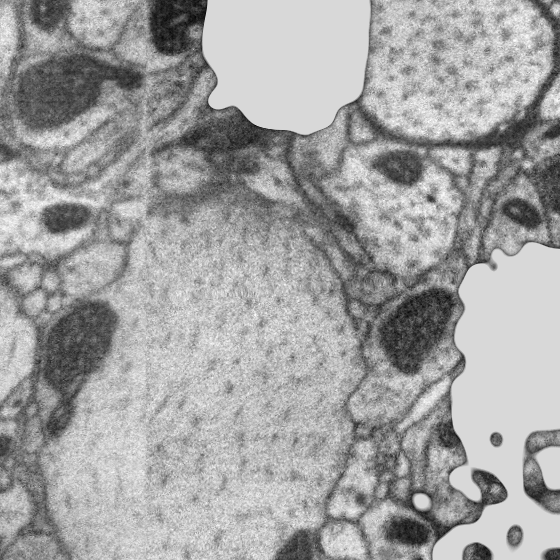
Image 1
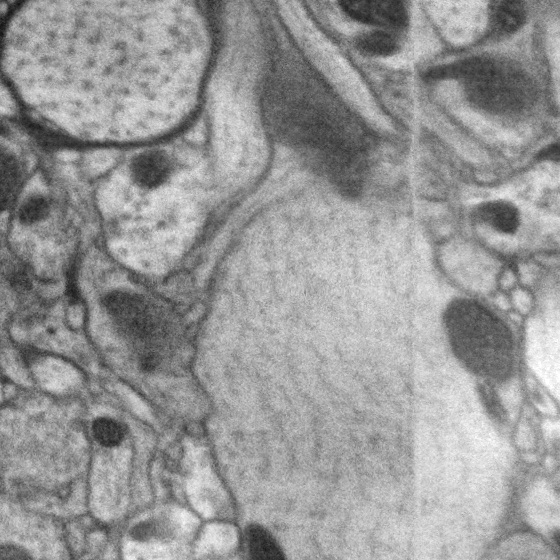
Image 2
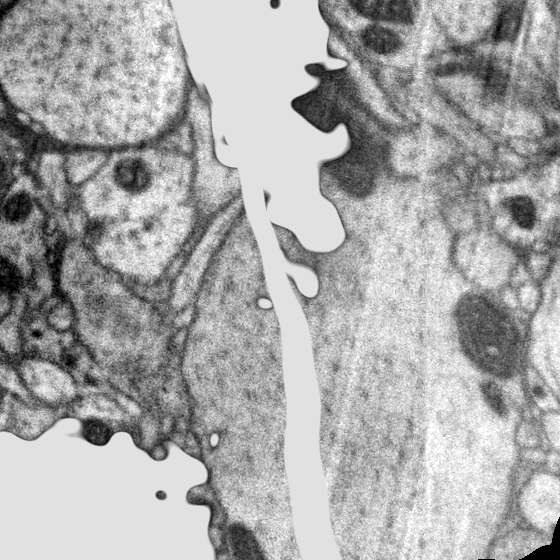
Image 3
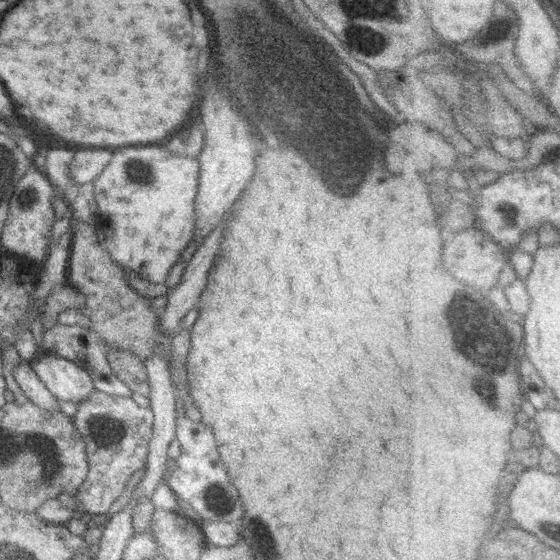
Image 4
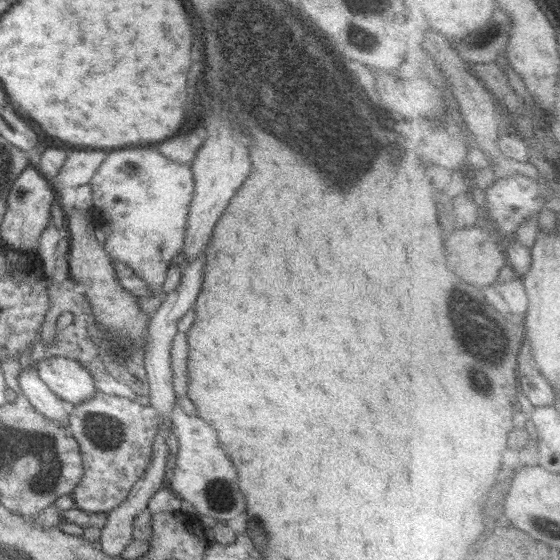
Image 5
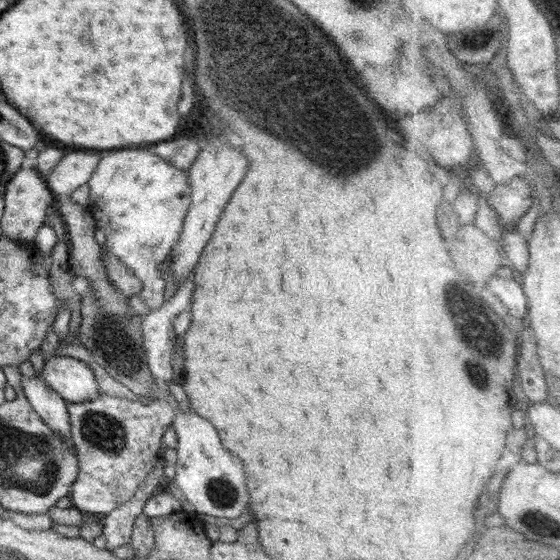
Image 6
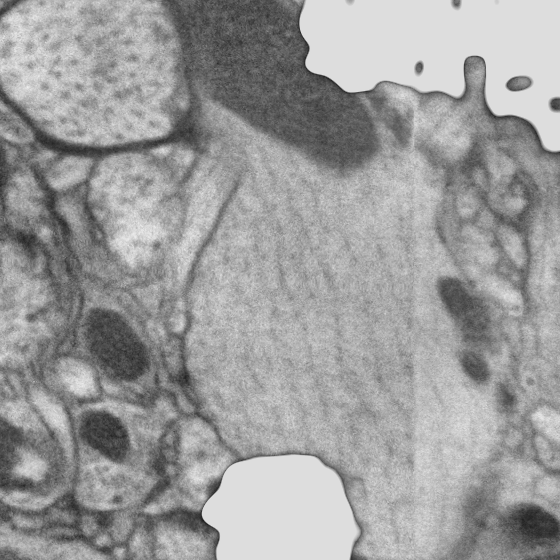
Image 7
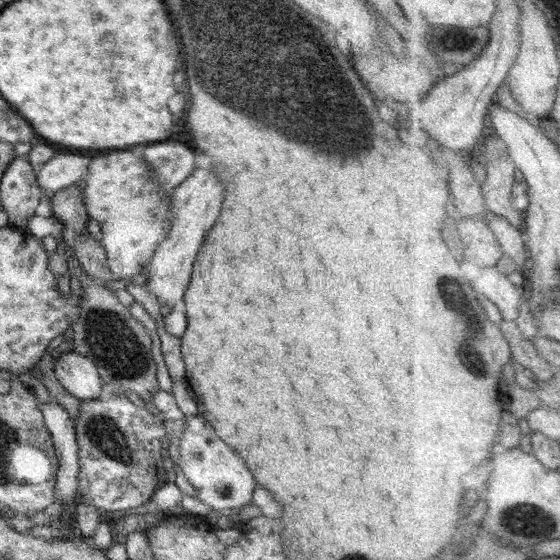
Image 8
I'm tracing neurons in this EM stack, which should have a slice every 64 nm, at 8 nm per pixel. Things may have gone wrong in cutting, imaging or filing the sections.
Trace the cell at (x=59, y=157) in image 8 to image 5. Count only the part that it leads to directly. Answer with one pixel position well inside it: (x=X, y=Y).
(x=81, y=167)

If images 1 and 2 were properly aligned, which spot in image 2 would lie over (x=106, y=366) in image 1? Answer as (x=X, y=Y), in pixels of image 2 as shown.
(x=453, y=366)

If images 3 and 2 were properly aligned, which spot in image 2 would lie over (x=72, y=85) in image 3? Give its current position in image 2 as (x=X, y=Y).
(x=81, y=83)

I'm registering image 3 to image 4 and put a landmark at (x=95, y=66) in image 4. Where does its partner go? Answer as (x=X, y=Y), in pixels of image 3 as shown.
(x=86, y=68)

